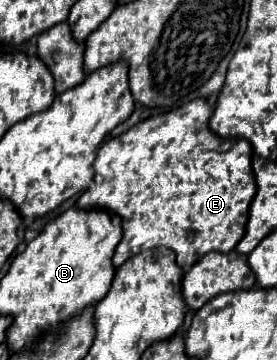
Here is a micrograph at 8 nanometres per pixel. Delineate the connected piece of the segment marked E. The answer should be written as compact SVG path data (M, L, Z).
M205 98L169 110L165 114L147 118L135 124L125 134L105 142L93 164L93 182L81 194L75 208L105 210L121 218L123 238L113 254L113 266L119 268L125 260L149 248L169 248L177 256L179 268L193 266L209 252L231 252L245 234L249 204L255 194L255 180L251 168L251 144L243 138L225 140L209 130L213 108Z

